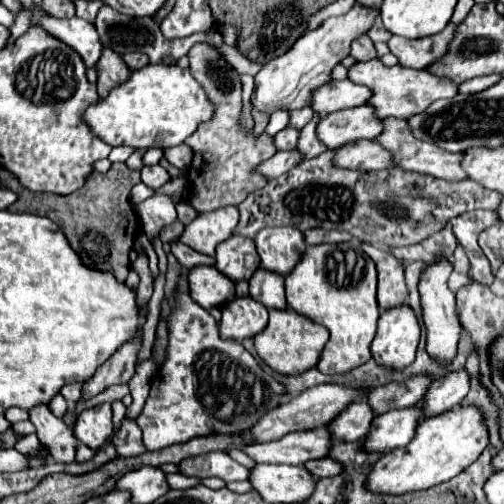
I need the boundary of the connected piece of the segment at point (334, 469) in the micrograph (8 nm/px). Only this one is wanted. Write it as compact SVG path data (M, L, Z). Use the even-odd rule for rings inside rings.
M326 457L324 461L308 461L306 469L314 475L314 477L334 477L334 475L340 475L344 469L342 465L336 461L336 459L330 459Z

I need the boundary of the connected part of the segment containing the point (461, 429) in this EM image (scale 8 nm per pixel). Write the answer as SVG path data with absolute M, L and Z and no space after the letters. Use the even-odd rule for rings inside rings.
M458 405L440 415L426 417L414 439L406 447L392 449L380 457L368 477L368 489L374 493L400 495L406 491L420 491L432 485L450 481L474 463L488 445L488 427L482 409L476 405Z

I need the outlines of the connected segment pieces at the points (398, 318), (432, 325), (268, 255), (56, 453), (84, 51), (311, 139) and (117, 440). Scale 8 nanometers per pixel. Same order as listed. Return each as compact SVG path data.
M398 305L380 315L378 333L372 341L372 355L380 365L392 365L396 369L414 361L414 353L420 341L420 325L412 307Z
M438 261L438 263L428 265L422 273L422 279L420 279L424 325L426 325L426 331L428 331L426 349L438 363L446 363L446 361L454 359L456 345L458 345L458 339L460 339L460 321L458 321L458 313L456 313L456 295L446 285L452 269L454 267L448 261Z
M268 227L260 229L254 237L260 265L268 271L288 275L296 261L300 261L300 253L306 249L306 241L302 231L296 227Z
M32 409L30 421L36 425L40 443L56 463L72 463L78 449L78 439L66 421L56 419L50 409Z
M40 7L34 9L34 17L36 17L36 23L32 25L40 25L48 29L48 33L52 33L56 39L76 49L78 55L84 59L86 67L96 67L104 45L98 39L94 23L80 17L72 17L72 19L44 17L44 13L40 13Z
M314 113L312 121L306 123L306 127L300 131L300 141L298 141L298 149L304 153L304 157L316 157L320 153L324 153L324 149L328 149L316 135L316 127L320 121L320 113Z
M132 419L122 421L120 433L114 437L114 447L120 457L138 457L146 451L144 443L142 443L142 433L140 433L140 427L136 425L136 421L132 421Z

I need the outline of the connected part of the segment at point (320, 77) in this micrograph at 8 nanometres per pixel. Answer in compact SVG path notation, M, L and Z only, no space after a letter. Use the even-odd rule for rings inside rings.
M354 3L354 7L342 17L328 17L314 31L304 33L304 37L300 37L300 41L296 41L296 45L288 53L272 59L268 65L264 65L258 71L258 75L254 77L256 89L252 93L254 107L266 113L272 113L276 109L310 107L312 93L320 85L332 81L334 65L338 65L342 59L350 55L352 41L366 35L374 25L376 17L378 17L378 9L368 9L360 3Z

